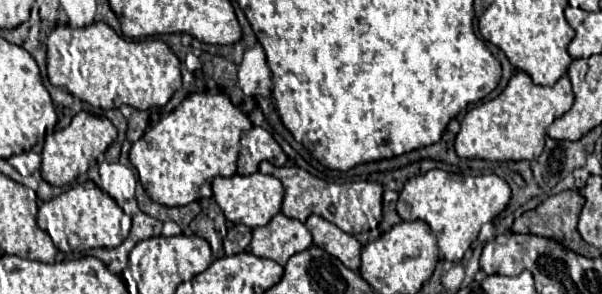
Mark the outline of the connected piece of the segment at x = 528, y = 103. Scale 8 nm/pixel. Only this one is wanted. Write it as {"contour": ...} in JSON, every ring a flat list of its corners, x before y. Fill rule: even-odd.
{"contour":[[516,71,506,89,492,101,474,105,462,119,462,129,456,135,456,153,466,159,488,161,522,161,536,159,544,149,546,127,570,111,574,93,568,75,562,75,552,87,536,85,528,73]]}

